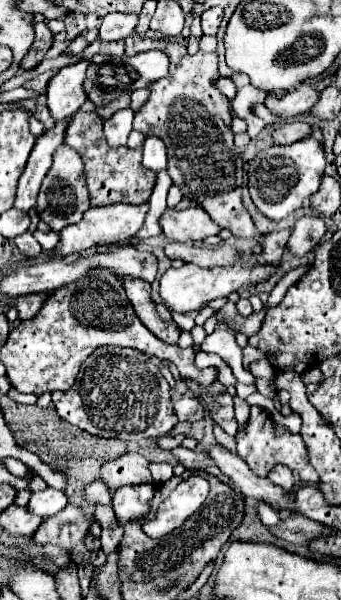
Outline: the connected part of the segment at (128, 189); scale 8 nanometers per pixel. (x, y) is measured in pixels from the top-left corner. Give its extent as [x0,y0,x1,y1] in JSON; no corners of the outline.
[64,110,156,206]

